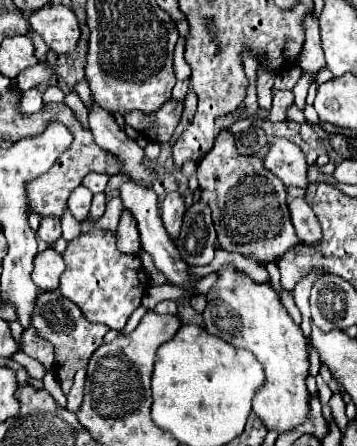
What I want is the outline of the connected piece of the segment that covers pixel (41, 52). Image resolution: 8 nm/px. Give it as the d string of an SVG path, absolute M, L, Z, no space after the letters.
M29 31L27 35L29 35L29 37L33 39L33 43L35 43L35 57L45 61L45 59L47 59L47 51L49 51L49 47L45 45L45 41L43 41L35 31Z

